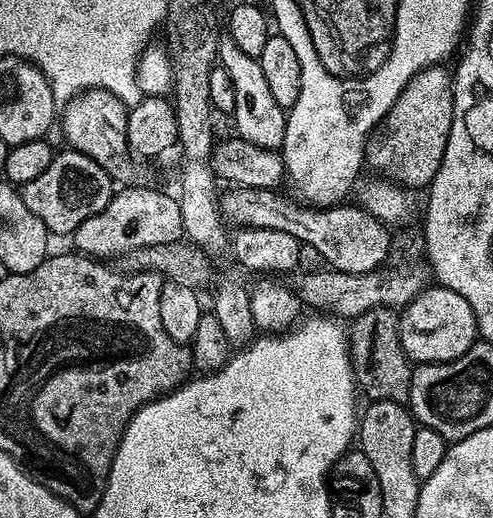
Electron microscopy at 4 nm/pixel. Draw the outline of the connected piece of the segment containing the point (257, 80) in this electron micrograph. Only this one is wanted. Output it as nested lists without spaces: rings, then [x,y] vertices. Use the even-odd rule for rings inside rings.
[[[224,38],[218,44],[218,64],[226,70],[226,74],[230,74],[230,82],[234,82],[234,110],[230,116],[231,119],[236,119],[235,135],[254,146],[283,149],[288,121],[286,109],[278,106],[278,101],[274,99],[274,94],[262,74],[259,59],[245,54],[233,40]]]

